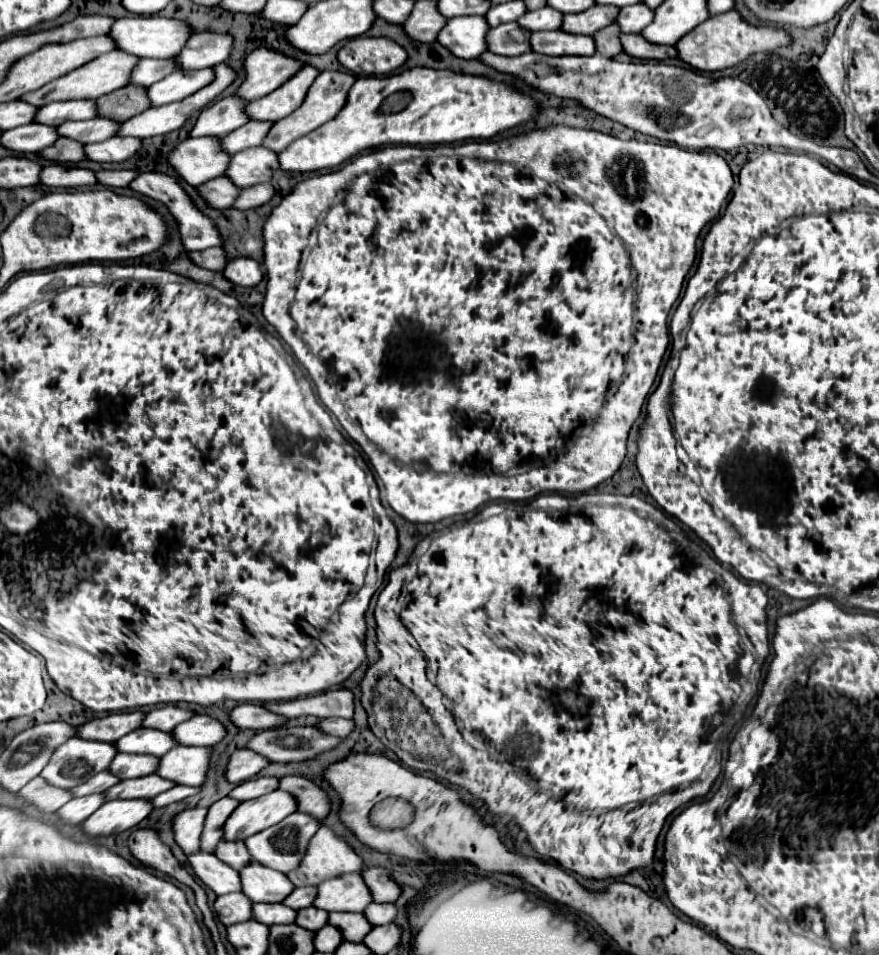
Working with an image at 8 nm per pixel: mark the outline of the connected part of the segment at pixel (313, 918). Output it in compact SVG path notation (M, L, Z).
M306 907L306 909L298 911L296 923L300 927L306 927L308 931L320 931L328 923L328 911L322 911L316 907Z

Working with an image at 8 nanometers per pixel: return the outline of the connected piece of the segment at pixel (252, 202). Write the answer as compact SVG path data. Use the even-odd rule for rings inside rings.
M260 183L254 187L248 187L242 191L242 195L238 197L238 203L234 203L236 209L254 209L260 207L264 203L268 203L274 197L276 189L272 183Z

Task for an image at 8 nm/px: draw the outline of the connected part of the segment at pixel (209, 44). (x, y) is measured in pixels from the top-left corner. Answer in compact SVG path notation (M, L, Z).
M202 31L194 33L180 55L176 55L180 69L204 69L224 63L232 53L234 37L228 33Z

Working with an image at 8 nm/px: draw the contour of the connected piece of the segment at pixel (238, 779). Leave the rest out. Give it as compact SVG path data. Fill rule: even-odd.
M240 749L232 755L228 769L226 769L226 779L230 783L244 783L252 777L256 777L266 765L270 765L270 759L258 755L256 751L250 749Z

